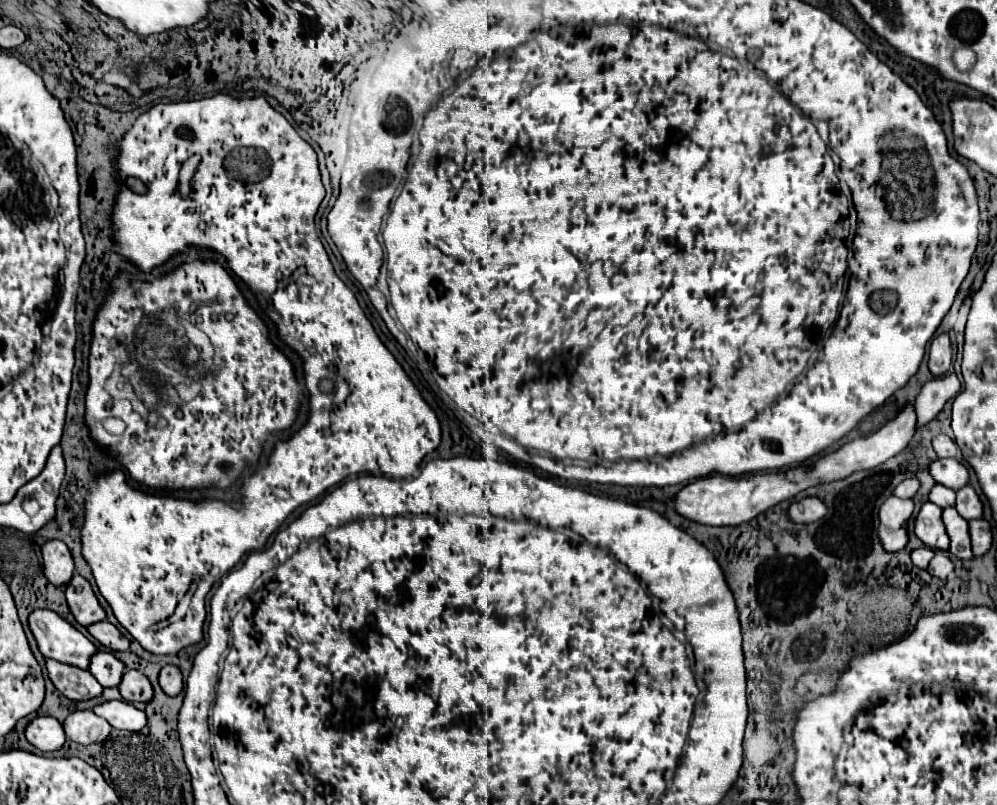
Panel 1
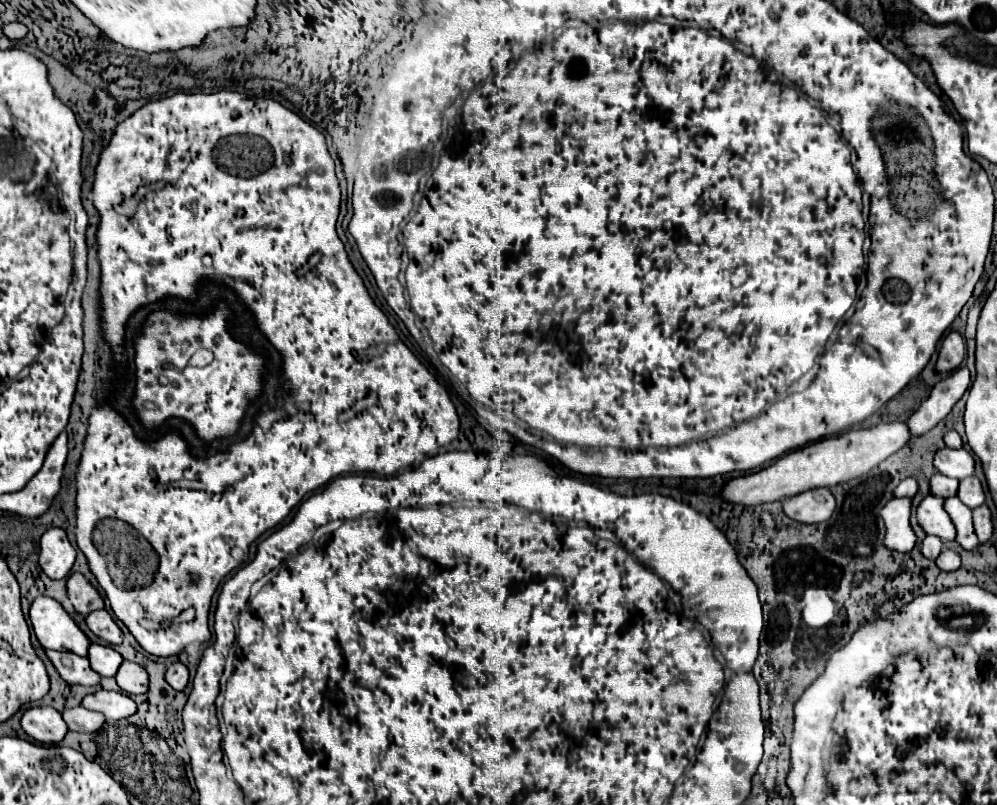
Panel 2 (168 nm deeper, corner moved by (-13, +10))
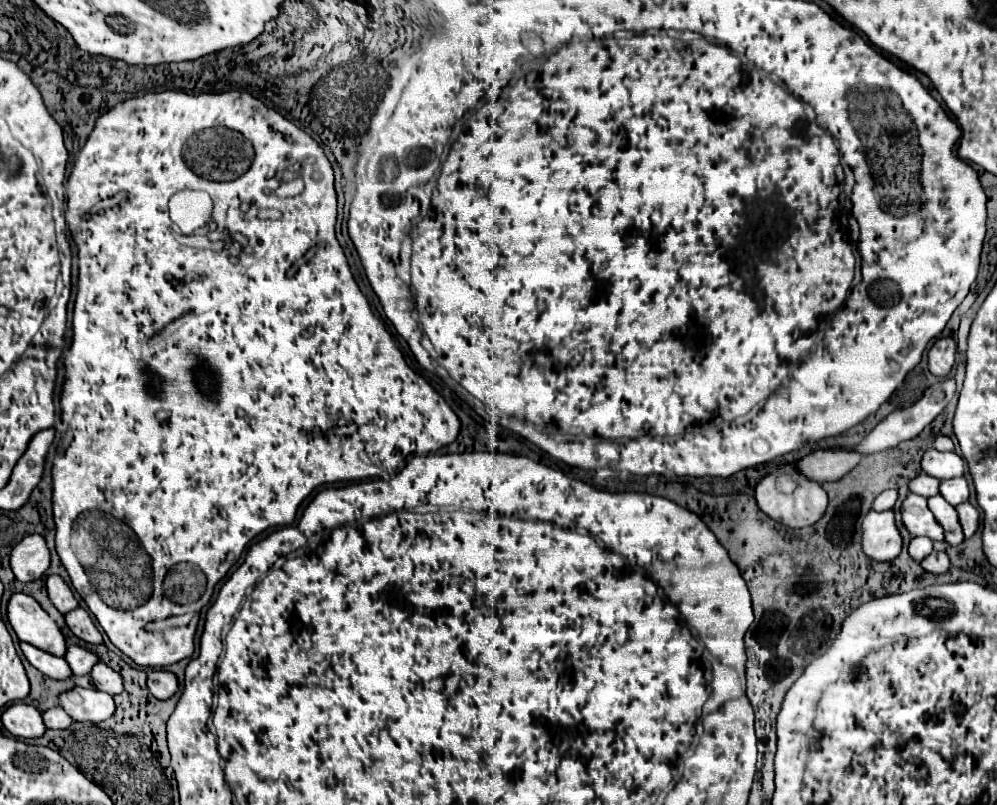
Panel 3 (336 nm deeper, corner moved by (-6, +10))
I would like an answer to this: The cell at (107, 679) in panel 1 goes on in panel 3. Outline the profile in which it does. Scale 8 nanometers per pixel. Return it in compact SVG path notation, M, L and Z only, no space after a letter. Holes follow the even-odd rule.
M69 646L67 654L65 654L65 660L69 662L75 676L89 674L93 670L93 664L99 662L95 652L91 652L87 648L81 648L81 646Z

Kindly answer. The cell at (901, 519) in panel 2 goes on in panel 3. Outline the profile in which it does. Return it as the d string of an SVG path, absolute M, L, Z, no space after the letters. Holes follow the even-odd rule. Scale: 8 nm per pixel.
M869 510L863 520L863 552L879 562L887 562L901 552L901 534L895 526L893 510Z

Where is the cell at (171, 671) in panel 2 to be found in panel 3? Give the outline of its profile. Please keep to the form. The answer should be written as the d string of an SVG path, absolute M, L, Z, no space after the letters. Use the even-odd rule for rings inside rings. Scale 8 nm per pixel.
M151 670L147 678L147 686L155 698L165 700L177 692L177 676L167 670Z

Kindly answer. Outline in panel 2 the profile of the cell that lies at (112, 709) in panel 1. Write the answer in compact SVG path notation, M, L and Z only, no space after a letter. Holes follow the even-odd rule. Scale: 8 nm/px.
M98 690L94 694L84 696L82 706L86 710L104 714L106 720L122 720L122 718L128 718L136 712L136 704L130 700L128 694L108 692L108 690Z

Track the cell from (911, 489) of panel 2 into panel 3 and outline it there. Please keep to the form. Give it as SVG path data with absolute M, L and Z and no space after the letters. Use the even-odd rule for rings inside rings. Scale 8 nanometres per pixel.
M891 488L891 490L881 492L881 494L875 498L873 508L875 508L875 510L887 510L887 508L893 508L895 502L897 502L897 490Z

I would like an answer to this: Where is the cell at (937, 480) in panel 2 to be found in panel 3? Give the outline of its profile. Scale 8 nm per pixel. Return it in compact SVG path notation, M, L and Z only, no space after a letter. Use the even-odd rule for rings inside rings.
M921 472L917 478L913 478L913 480L909 482L909 490L915 492L915 494L919 494L919 496L929 498L929 496L937 496L937 494L939 494L939 484L941 484L941 482L939 482L937 478L927 476L925 472Z

